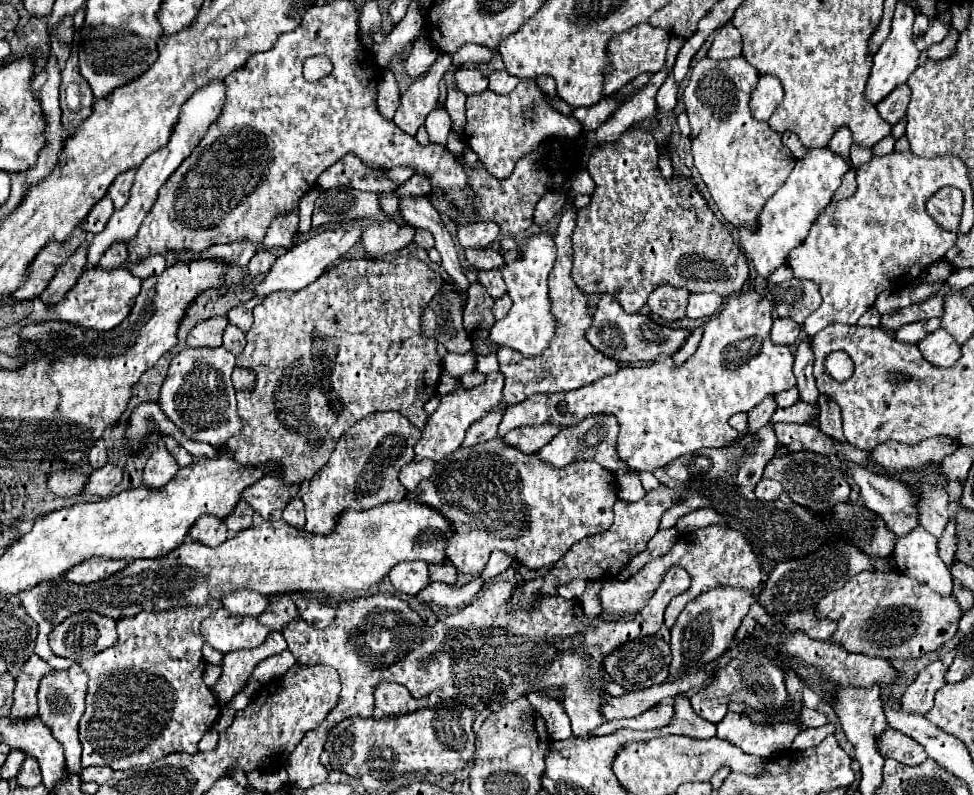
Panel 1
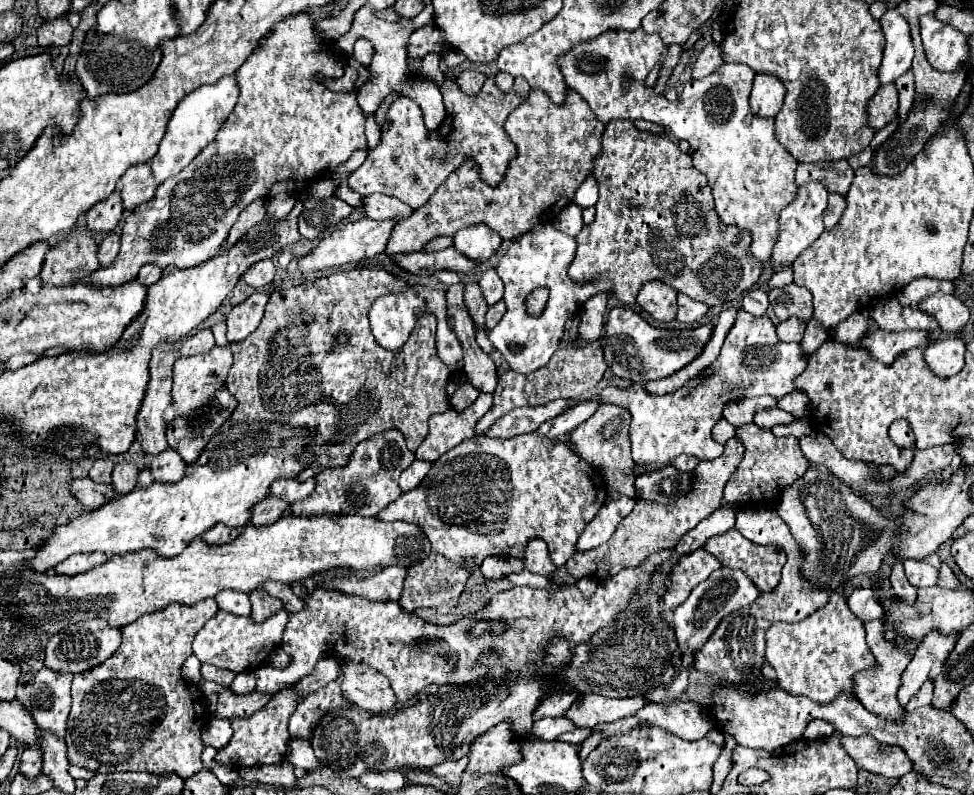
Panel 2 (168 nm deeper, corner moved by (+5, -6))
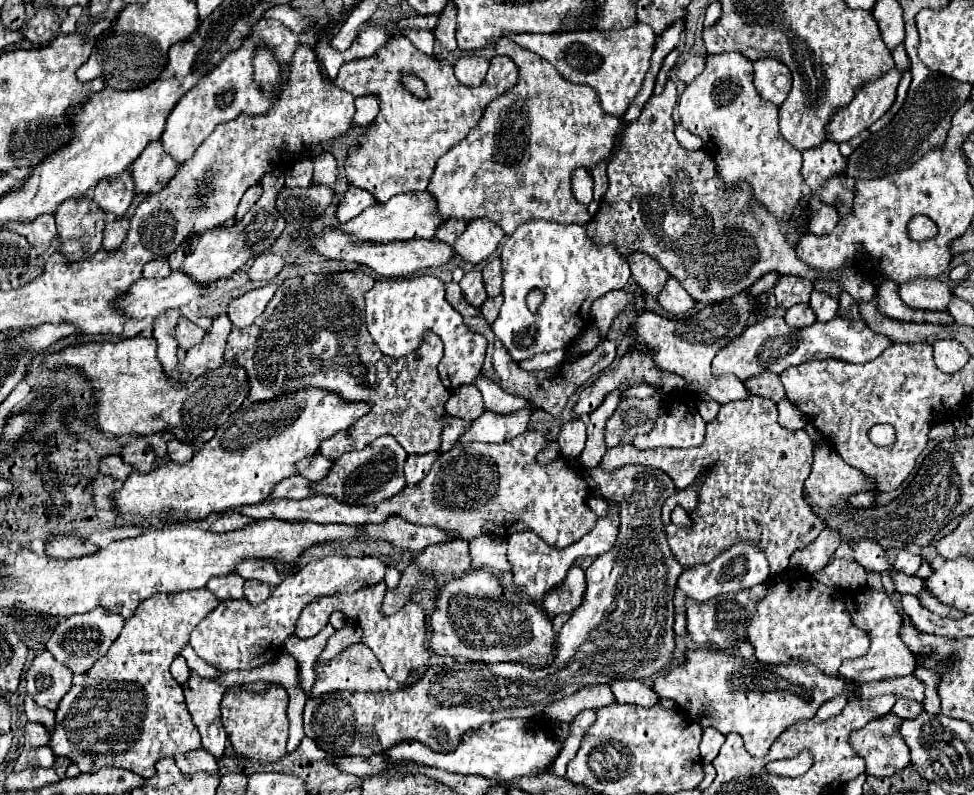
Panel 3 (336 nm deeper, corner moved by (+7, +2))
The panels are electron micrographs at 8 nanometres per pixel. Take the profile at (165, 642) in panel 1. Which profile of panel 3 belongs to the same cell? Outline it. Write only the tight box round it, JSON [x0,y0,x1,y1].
[50,588,220,778]

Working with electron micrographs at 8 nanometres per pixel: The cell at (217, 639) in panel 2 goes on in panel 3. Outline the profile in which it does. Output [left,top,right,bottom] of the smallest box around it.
[190,556,386,672]

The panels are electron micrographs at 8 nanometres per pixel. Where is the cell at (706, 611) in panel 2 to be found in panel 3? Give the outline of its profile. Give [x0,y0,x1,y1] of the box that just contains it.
[678,542,770,600]

